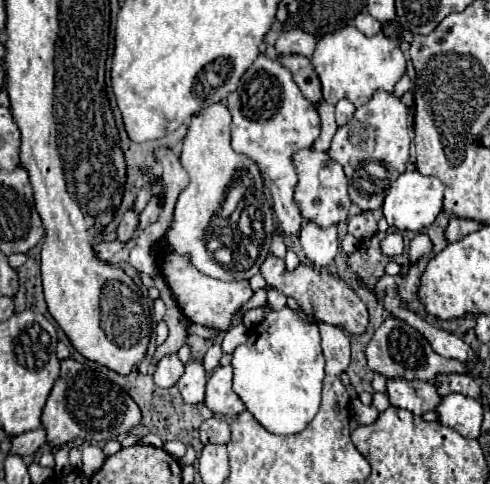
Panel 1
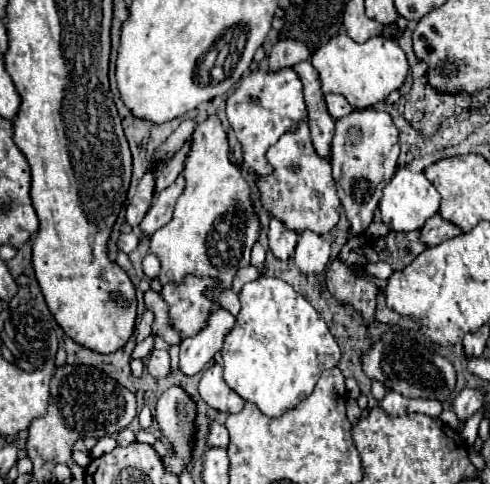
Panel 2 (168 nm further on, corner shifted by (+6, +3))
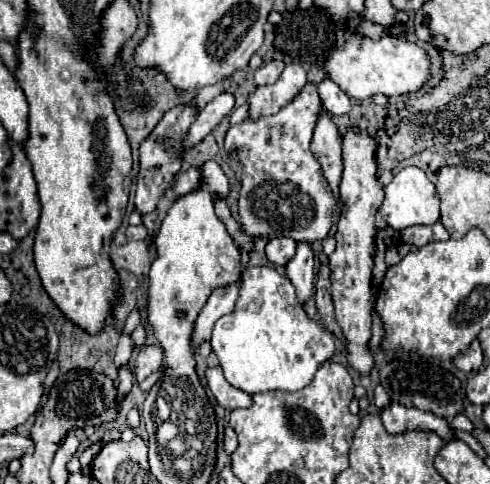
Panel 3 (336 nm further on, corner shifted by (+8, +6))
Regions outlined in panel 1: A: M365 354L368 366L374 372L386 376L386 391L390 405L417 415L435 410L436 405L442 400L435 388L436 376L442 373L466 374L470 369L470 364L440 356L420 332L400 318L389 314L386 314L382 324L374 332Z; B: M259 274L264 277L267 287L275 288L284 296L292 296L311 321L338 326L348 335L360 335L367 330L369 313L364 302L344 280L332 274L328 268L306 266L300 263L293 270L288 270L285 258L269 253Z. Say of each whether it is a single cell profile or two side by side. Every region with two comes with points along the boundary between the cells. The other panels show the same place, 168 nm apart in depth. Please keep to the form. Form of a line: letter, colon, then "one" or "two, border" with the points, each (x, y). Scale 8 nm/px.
A: two, border (386, 378), (398, 376), (406, 379), (424, 379), (434, 385)
B: one

